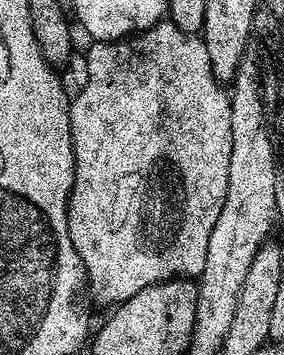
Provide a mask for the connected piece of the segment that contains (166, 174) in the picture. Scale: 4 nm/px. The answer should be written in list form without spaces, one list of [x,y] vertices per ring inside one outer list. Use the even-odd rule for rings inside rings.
[[[168,18],[153,24],[146,32],[137,33],[125,40],[103,40],[89,45],[86,52],[86,81],[78,97],[70,100],[70,137],[74,143],[74,181],[70,201],[66,203],[68,234],[76,254],[80,254],[86,268],[88,292],[102,304],[117,306],[128,298],[140,294],[153,284],[163,284],[175,278],[197,278],[204,270],[204,258],[208,258],[208,238],[212,238],[212,226],[220,218],[220,206],[224,206],[224,194],[228,190],[228,166],[232,158],[232,118],[230,97],[223,85],[212,74],[212,61],[208,59],[208,46],[201,35],[184,32]]]

